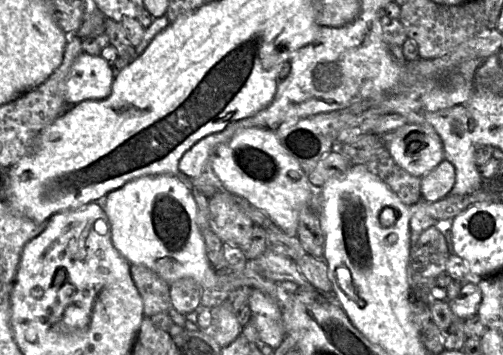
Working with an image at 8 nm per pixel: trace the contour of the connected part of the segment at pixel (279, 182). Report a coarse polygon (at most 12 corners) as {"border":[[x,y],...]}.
{"border":[[275,131],[213,153],[231,194],[296,236],[314,187]]}

